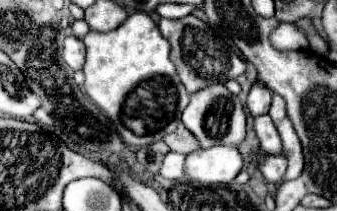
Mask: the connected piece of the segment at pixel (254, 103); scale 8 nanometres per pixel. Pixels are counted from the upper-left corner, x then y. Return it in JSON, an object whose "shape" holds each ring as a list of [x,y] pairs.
{"shape":[[[253,84],[253,88],[249,90],[249,96],[247,96],[247,108],[253,116],[259,116],[259,114],[267,114],[269,112],[269,104],[271,104],[271,96],[273,92],[263,86],[263,84]]]}

